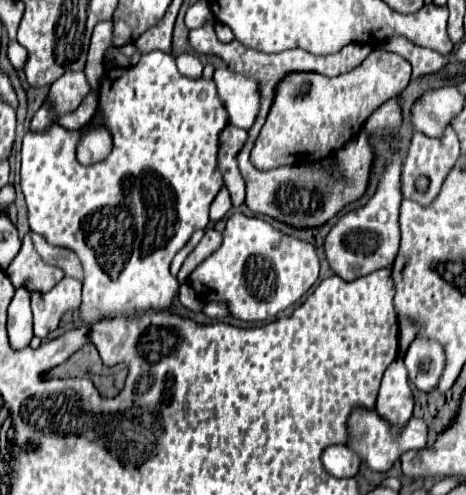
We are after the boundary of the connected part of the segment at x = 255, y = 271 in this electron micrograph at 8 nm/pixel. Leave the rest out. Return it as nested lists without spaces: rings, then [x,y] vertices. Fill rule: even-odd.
[[[233,213],[223,231],[223,245],[191,275],[189,285],[201,303],[229,301],[229,313],[243,321],[265,321],[297,303],[319,277],[319,257],[309,241],[285,235],[259,217]]]

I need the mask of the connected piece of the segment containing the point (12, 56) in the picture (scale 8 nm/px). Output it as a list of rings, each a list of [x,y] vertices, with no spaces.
[[[9,43],[9,47],[7,47],[7,55],[9,55],[9,61],[11,61],[11,65],[21,73],[23,71],[23,67],[25,67],[25,63],[27,63],[27,49],[25,47],[21,47],[19,43]]]

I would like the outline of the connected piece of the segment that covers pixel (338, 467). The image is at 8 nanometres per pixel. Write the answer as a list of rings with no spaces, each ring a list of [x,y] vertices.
[[[331,445],[321,455],[323,467],[333,477],[353,477],[359,469],[359,457],[345,445]]]

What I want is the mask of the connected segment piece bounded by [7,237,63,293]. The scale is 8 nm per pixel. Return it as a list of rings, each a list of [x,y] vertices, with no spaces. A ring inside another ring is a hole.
[[[25,237],[21,251],[17,253],[17,257],[13,259],[13,263],[7,269],[7,275],[11,279],[11,283],[15,287],[25,285],[31,287],[35,291],[49,291],[51,287],[55,287],[61,279],[63,279],[63,271],[55,269],[51,265],[45,265],[41,259],[37,259],[39,255],[35,253],[29,237]]]

